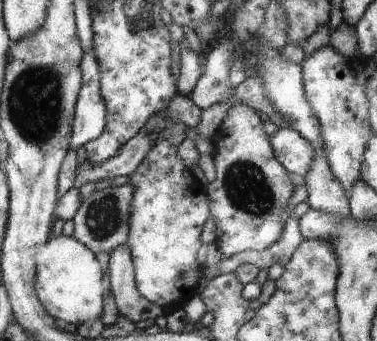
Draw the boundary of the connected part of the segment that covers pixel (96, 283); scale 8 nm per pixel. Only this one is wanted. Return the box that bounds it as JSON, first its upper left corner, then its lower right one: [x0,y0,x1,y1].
[34,236,104,325]

